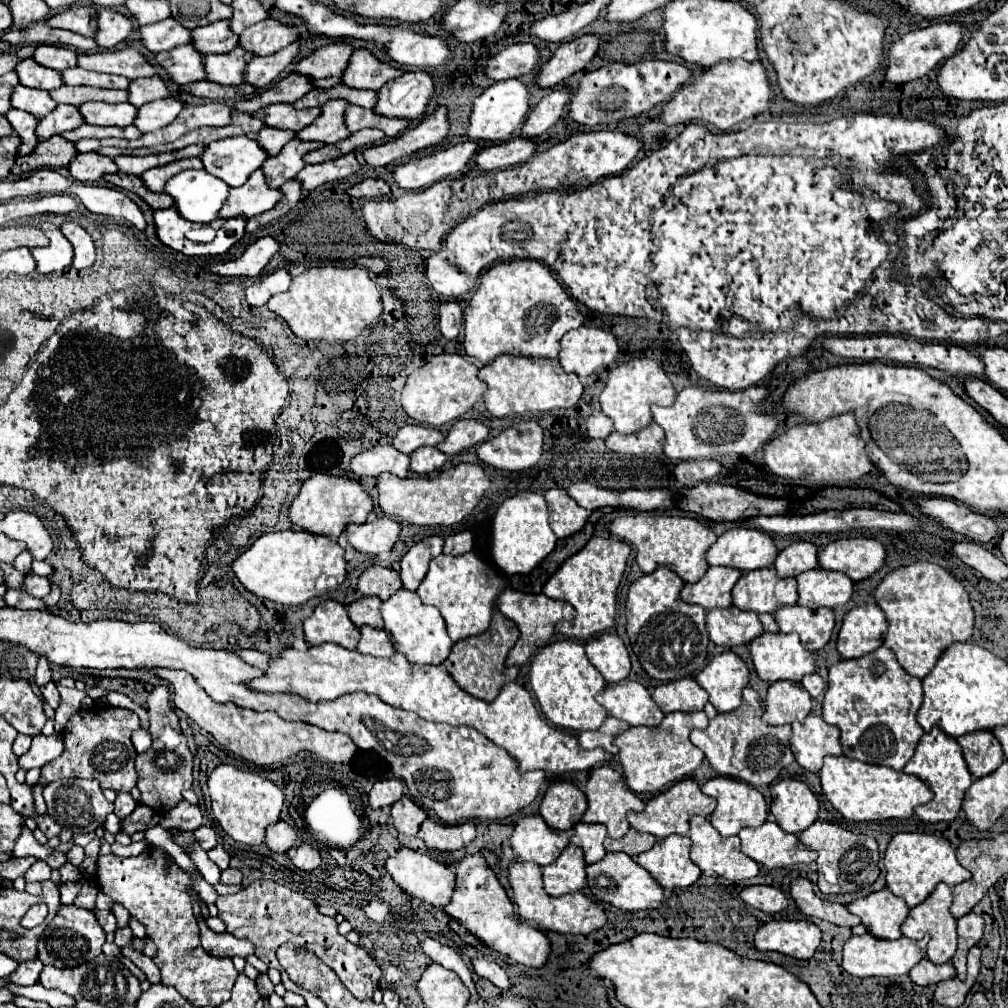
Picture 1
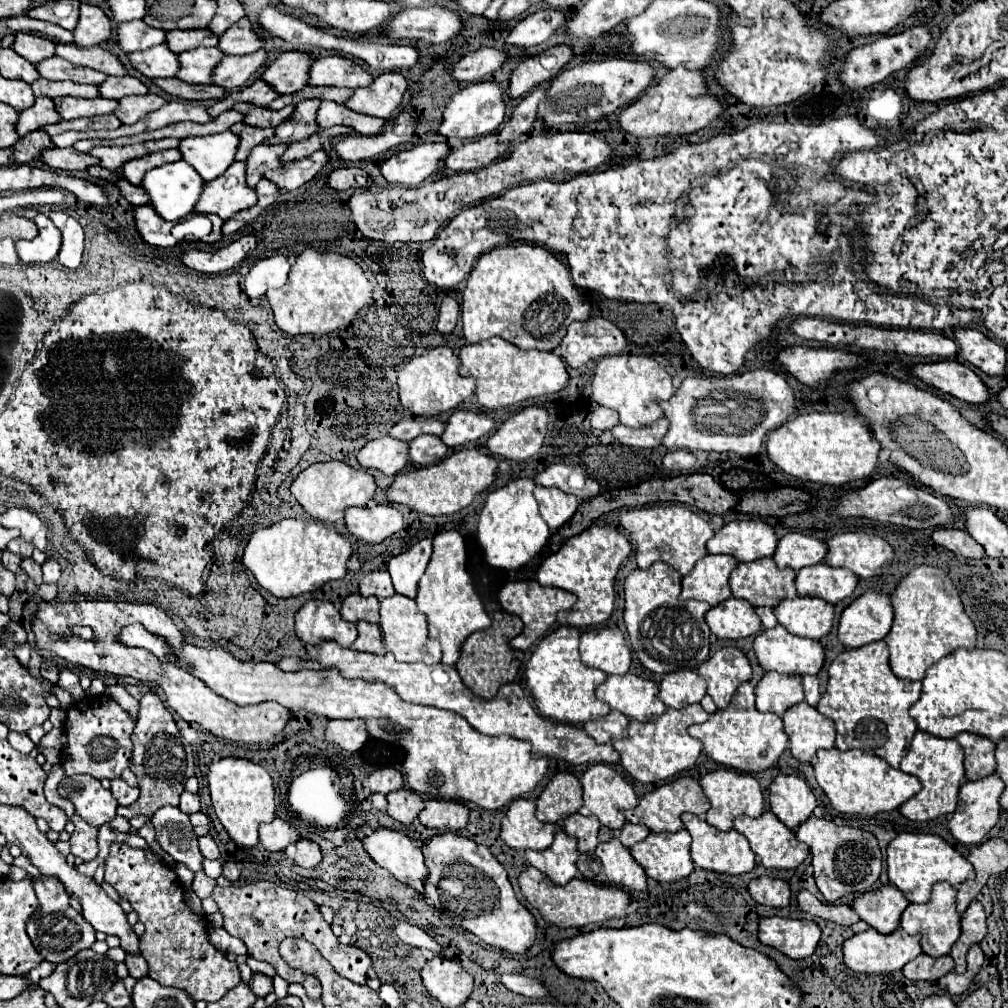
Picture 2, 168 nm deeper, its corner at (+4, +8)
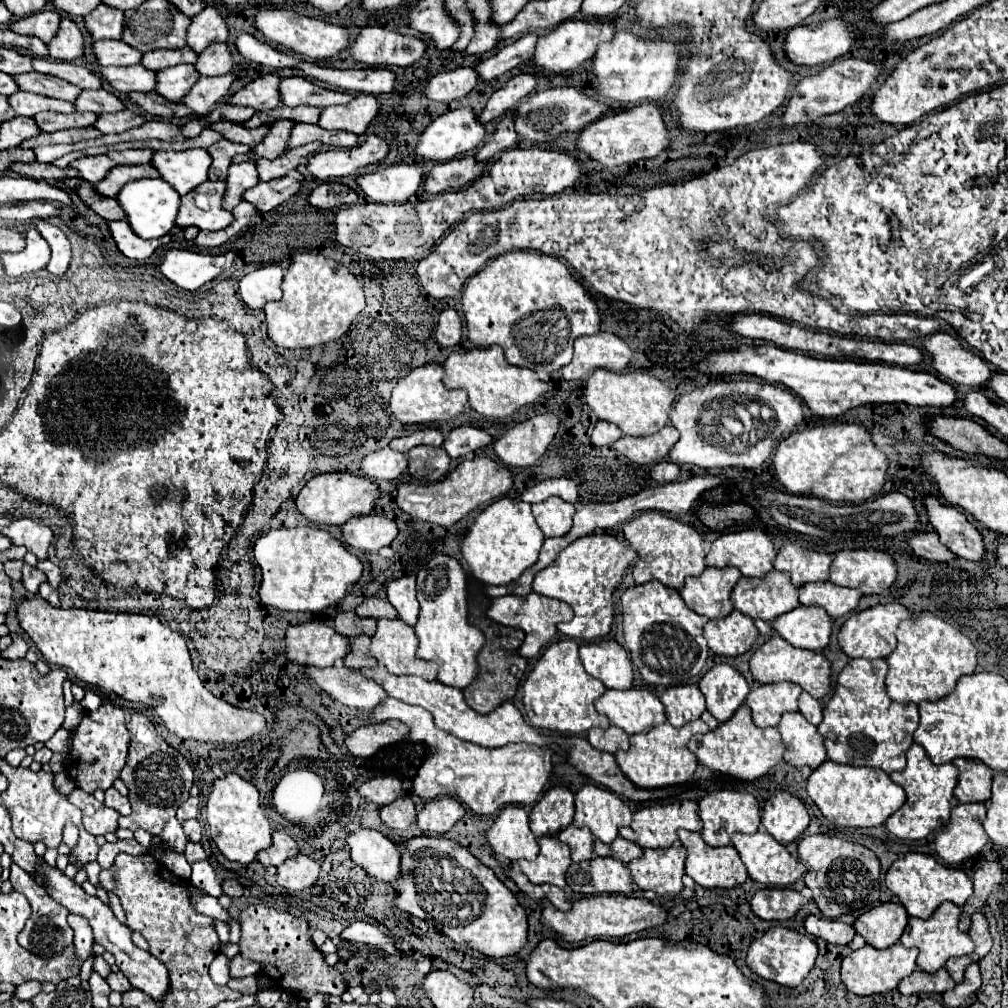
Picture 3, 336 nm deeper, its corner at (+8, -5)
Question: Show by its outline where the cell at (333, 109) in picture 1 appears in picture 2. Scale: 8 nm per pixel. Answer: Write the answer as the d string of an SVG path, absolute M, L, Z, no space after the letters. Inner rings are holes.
M308 99L296 103L296 111L292 117L276 127L274 137L268 143L294 143L312 137L320 127L316 125L316 109L322 101Z

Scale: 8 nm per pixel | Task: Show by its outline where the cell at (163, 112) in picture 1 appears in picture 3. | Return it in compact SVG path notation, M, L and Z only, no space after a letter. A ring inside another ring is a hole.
M122 110L116 114L100 114L98 120L94 122L94 126L102 132L102 134L118 134L130 128L136 128L144 124L144 118L140 114L134 114L130 110Z

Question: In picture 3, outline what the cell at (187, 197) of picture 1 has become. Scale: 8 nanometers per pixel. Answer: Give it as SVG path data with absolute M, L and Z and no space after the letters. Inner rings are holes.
M160 178L128 182L120 190L120 194L116 194L116 200L120 202L122 210L126 212L128 226L132 230L136 230L136 234L140 238L146 238L146 240L162 238L174 228L174 220L176 220L178 206L180 206L180 194L176 194L176 190L172 190L172 186Z

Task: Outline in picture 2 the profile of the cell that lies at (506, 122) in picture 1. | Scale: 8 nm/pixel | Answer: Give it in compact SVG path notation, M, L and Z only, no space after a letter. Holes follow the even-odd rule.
M494 81L472 83L448 99L440 133L446 137L460 137L460 139L484 137L488 133L496 133L504 117L506 117L506 95L502 85Z

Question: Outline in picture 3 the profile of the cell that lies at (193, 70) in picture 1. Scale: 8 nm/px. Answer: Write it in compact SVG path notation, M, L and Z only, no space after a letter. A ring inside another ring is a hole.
M142 64L134 66L106 66L100 68L100 74L108 84L122 94L128 92L152 92L156 86L156 74L152 70L146 70Z

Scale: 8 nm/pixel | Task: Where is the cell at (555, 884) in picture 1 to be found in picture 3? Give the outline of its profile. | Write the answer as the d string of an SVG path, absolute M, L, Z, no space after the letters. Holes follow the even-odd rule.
M544 836L538 838L538 846L540 854L536 860L518 860L520 870L532 884L554 884L564 888L564 874L572 864L568 844L560 842L556 836Z

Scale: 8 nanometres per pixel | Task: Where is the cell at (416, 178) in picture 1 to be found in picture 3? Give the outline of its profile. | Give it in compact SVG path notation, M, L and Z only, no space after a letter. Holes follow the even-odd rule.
M394 164L356 178L358 188L378 204L402 204L422 184L422 166Z

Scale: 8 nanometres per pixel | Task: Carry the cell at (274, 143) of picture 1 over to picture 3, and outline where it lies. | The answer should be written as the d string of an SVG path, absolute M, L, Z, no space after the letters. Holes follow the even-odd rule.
M220 140L212 146L208 146L208 154L212 158L212 164L210 164L210 170L208 170L208 180L226 180L226 170L228 166L232 164L232 158L236 154L246 154L250 152L248 146L244 144L234 144L234 142L228 142L228 140Z

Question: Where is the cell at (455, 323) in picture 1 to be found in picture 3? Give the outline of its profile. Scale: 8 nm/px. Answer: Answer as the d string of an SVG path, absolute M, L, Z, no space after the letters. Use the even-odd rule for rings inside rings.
M446 308L440 314L440 322L436 328L436 340L442 346L454 346L462 338L462 320L454 308Z

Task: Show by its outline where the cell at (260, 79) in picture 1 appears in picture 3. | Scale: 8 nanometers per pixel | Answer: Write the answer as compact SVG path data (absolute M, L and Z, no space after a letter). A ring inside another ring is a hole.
M224 74L216 78L200 76L192 90L182 98L182 104L188 106L196 116L206 116L218 102L228 96L228 90L234 80L234 74Z

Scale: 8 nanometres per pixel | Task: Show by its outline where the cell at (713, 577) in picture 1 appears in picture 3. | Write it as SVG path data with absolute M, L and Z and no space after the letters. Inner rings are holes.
M706 568L700 576L686 578L680 596L696 614L706 618L724 618L734 610L730 592L740 576L742 574L736 568Z

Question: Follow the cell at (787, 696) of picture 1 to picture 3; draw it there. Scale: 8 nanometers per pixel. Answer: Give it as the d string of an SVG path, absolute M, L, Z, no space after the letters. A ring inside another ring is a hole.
M778 682L778 684L762 684L746 696L746 704L752 710L752 720L760 728L778 726L780 716L784 712L798 710L798 696L802 688L794 682Z

